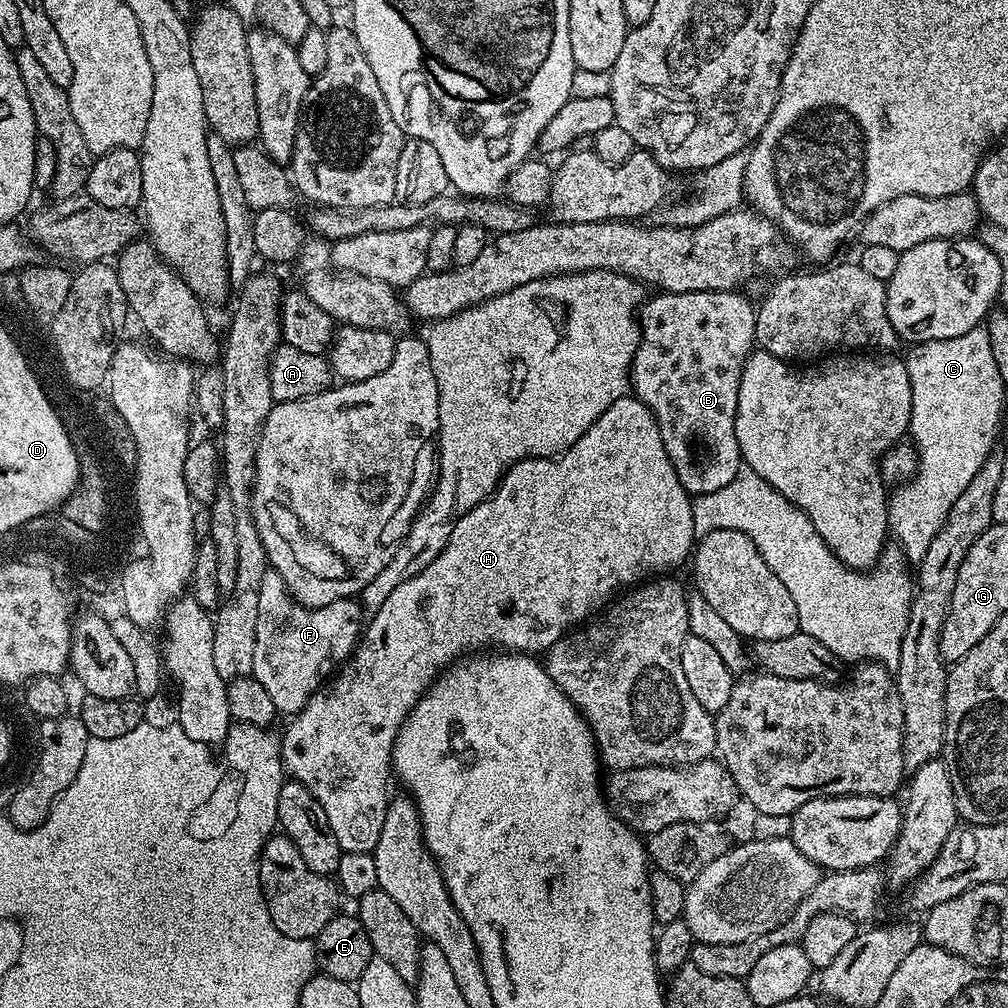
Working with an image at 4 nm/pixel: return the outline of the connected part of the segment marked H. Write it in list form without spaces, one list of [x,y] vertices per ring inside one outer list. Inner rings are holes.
[[[632,394],[618,398],[618,402],[614,402],[610,410],[606,410],[606,414],[602,414],[602,418],[598,418],[598,422],[594,422],[594,426],[590,426],[590,430],[586,430],[586,434],[582,434],[582,438],[578,438],[578,442],[574,442],[574,446],[570,446],[561,456],[519,460],[510,465],[504,477],[500,479],[498,487],[482,503],[474,506],[474,510],[462,514],[462,518],[456,520],[454,530],[450,530],[450,542],[446,542],[442,554],[438,554],[438,558],[434,558],[434,562],[430,562],[430,566],[426,566],[422,574],[406,578],[406,582],[395,588],[390,598],[386,598],[386,602],[382,602],[382,606],[378,606],[378,610],[371,613],[369,620],[372,621],[369,624],[367,621],[356,651],[340,665],[335,675],[323,685],[322,690],[309,698],[307,706],[289,719],[292,721],[289,722],[288,729],[280,736],[280,757],[285,773],[302,786],[306,786],[306,790],[310,790],[314,798],[318,798],[322,810],[326,810],[326,818],[330,818],[330,826],[334,826],[336,836],[352,836],[351,851],[372,853],[382,834],[382,822],[386,822],[386,810],[390,799],[388,776],[390,780],[392,747],[409,710],[428,691],[429,684],[448,665],[456,663],[465,654],[473,650],[491,649],[488,648],[491,644],[496,650],[521,654],[547,653],[554,642],[564,637],[565,632],[587,621],[593,614],[599,613],[621,590],[639,585],[657,574],[667,573],[664,572],[667,568],[678,567],[684,559],[685,563],[693,555],[694,545],[698,540],[694,530],[692,502],[693,497],[689,496],[682,482],[678,482],[678,474],[674,474],[674,466],[666,454],[666,446],[662,446],[662,434],[654,414]]]

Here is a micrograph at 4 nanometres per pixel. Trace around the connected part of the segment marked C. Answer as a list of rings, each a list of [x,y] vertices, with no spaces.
[[[981,326],[966,334],[958,334],[958,338],[917,343],[913,348],[916,349],[906,356],[906,363],[912,391],[910,440],[916,446],[918,463],[916,475],[901,483],[889,495],[888,531],[891,539],[903,552],[905,560],[909,565],[916,566],[922,558],[926,558],[926,550],[930,550],[930,542],[934,542],[934,536],[946,522],[946,514],[950,514],[950,506],[954,506],[958,494],[966,490],[966,486],[974,479],[974,474],[982,470],[982,462],[986,462],[986,458],[997,447],[996,435],[1000,432],[1006,385],[1002,382],[1002,374],[998,374],[998,365],[994,363],[987,327]]]

